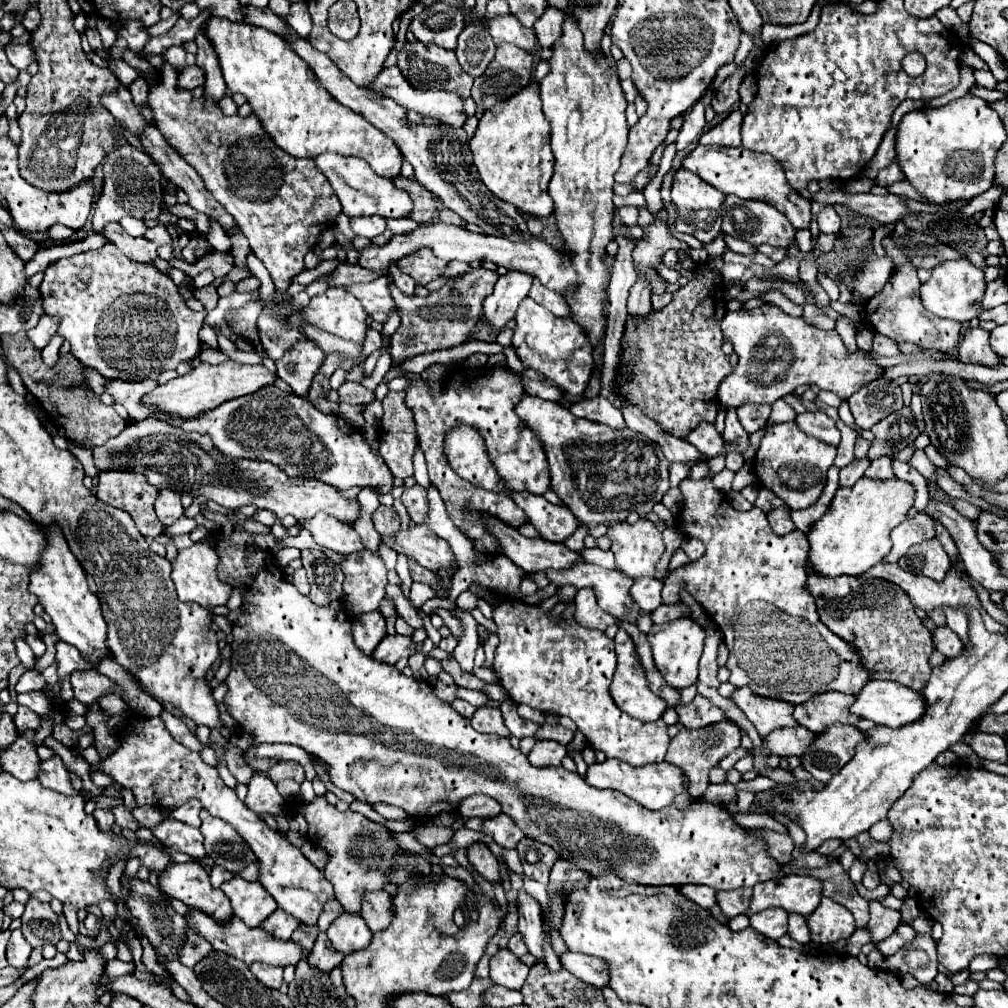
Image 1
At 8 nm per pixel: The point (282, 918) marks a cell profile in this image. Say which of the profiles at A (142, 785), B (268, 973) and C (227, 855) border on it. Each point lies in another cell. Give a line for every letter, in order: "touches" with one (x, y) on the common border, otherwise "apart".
A: touches (289, 913)
B: apart
C: apart

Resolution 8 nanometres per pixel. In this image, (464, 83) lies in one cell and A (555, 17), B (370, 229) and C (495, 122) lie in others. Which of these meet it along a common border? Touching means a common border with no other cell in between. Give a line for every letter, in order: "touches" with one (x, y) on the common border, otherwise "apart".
A: apart
B: apart
C: apart

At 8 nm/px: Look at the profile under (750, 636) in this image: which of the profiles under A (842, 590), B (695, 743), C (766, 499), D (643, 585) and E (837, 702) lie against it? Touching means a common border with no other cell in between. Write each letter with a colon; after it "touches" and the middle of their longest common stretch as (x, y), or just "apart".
A: touches (856, 653)
B: apart
C: touches (760, 509)
D: touches (660, 593)
E: touches (822, 693)

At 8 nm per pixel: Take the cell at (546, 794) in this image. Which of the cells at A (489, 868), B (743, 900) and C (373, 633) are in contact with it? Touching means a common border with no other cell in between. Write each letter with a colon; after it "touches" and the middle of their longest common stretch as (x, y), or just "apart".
A: apart
B: touches (734, 888)
C: touches (354, 642)

